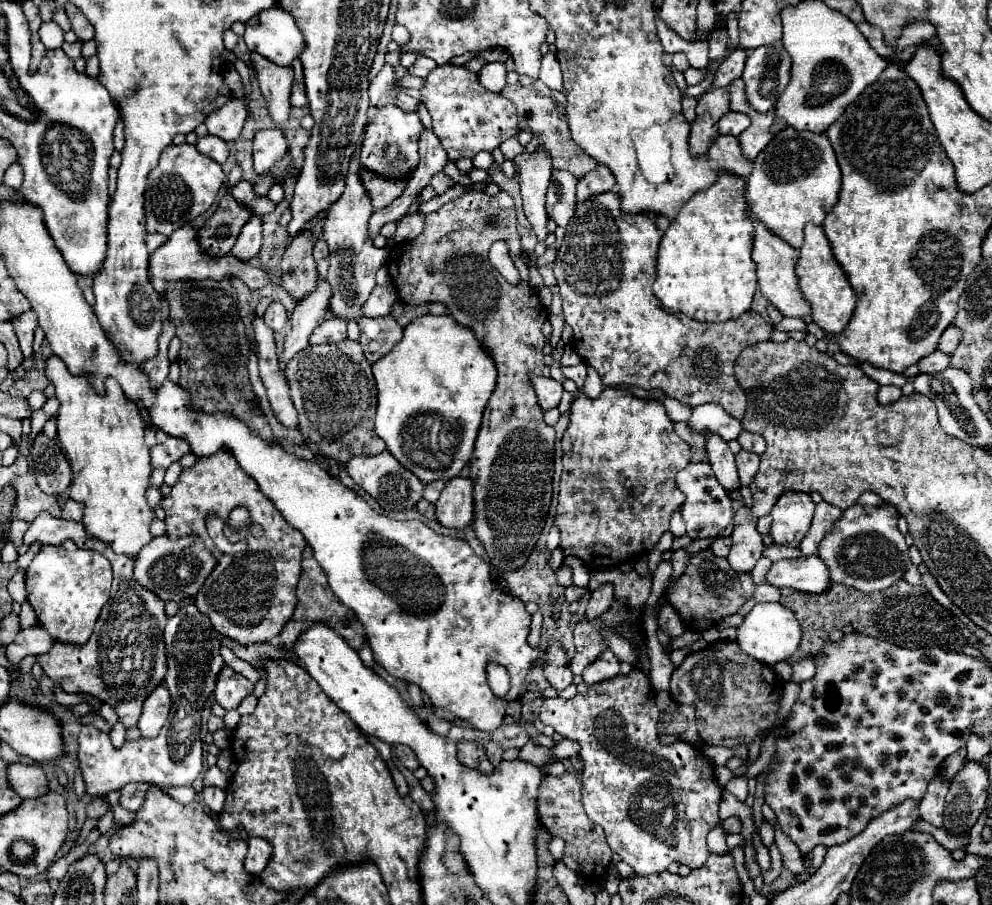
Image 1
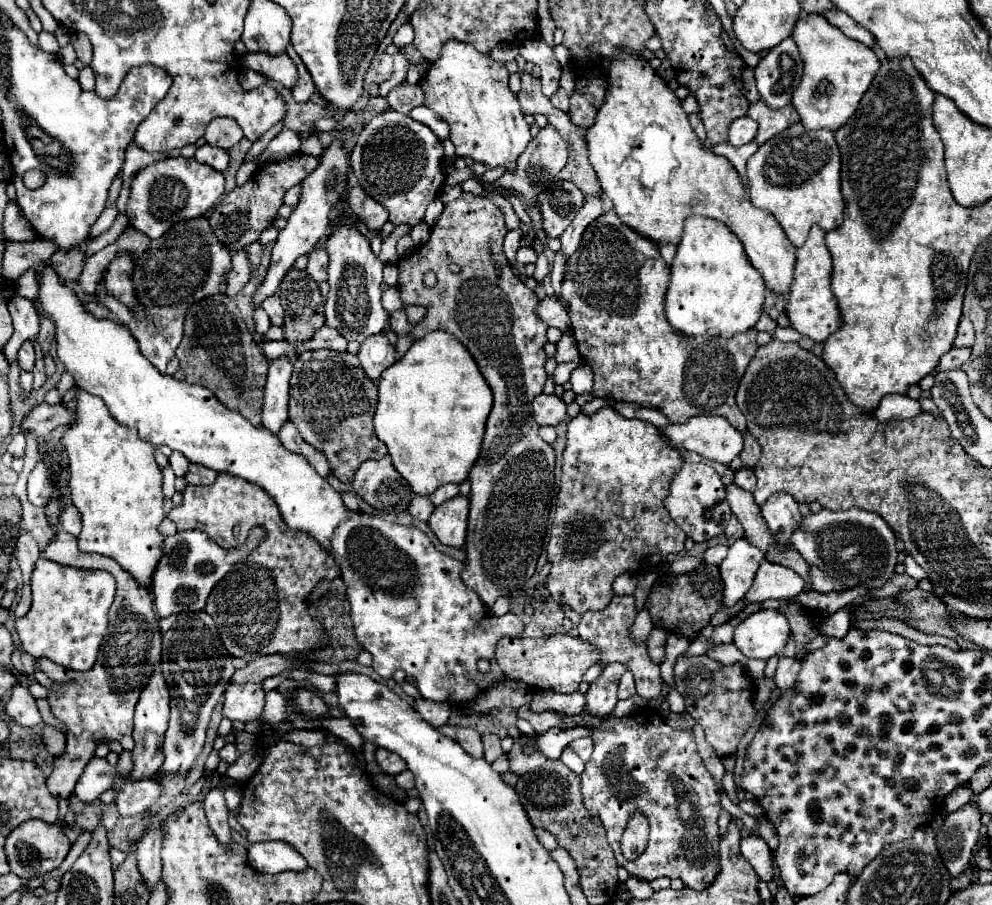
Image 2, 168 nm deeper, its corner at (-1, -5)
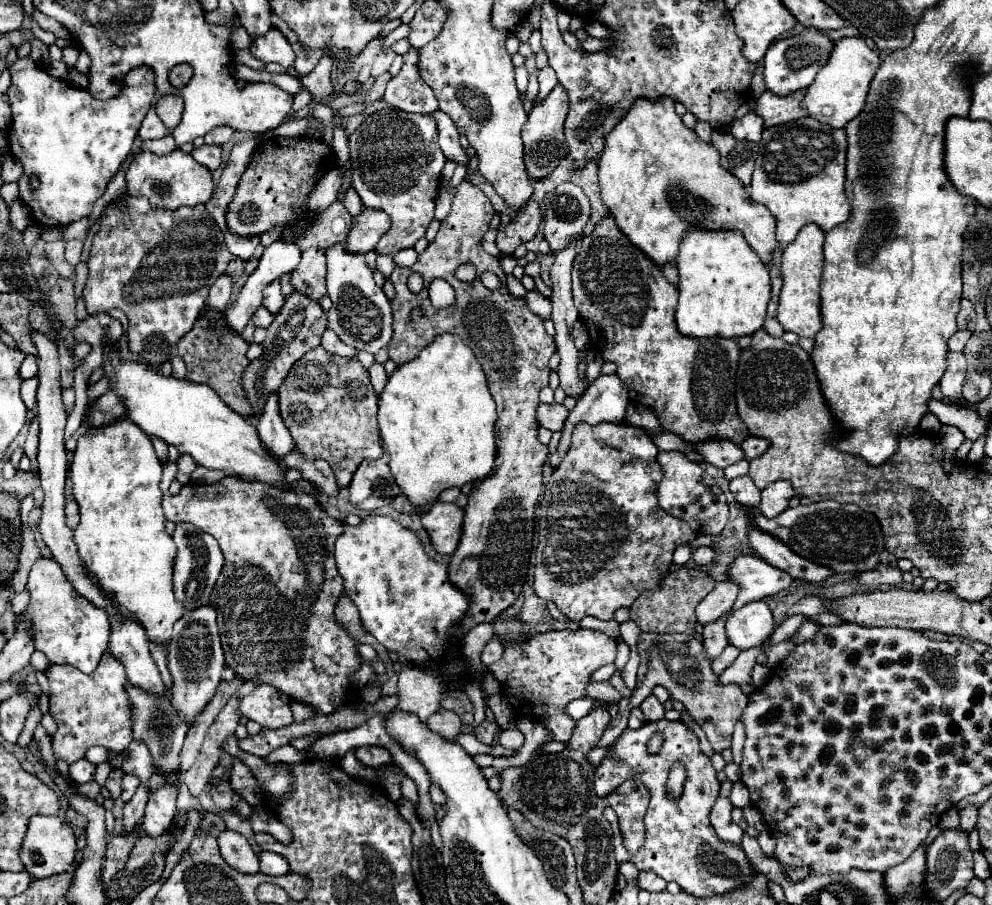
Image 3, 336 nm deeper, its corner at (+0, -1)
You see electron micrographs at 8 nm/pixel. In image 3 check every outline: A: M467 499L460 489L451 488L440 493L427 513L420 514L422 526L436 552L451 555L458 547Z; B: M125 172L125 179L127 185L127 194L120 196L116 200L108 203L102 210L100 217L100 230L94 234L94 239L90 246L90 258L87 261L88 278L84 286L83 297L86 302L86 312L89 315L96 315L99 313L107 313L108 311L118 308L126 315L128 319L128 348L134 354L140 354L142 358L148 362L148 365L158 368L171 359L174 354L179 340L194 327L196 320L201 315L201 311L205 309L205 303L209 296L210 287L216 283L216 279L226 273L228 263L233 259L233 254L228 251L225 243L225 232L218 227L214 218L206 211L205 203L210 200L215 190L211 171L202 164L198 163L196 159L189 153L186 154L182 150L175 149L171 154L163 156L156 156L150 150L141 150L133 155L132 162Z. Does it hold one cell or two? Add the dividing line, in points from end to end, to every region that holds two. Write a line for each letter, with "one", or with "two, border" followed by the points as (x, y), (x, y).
A: two, border (437, 501), (455, 503), (463, 509)
B: two, border (126, 194), (143, 195), (153, 206), (161, 206), (173, 210), (180, 206), (204, 203)

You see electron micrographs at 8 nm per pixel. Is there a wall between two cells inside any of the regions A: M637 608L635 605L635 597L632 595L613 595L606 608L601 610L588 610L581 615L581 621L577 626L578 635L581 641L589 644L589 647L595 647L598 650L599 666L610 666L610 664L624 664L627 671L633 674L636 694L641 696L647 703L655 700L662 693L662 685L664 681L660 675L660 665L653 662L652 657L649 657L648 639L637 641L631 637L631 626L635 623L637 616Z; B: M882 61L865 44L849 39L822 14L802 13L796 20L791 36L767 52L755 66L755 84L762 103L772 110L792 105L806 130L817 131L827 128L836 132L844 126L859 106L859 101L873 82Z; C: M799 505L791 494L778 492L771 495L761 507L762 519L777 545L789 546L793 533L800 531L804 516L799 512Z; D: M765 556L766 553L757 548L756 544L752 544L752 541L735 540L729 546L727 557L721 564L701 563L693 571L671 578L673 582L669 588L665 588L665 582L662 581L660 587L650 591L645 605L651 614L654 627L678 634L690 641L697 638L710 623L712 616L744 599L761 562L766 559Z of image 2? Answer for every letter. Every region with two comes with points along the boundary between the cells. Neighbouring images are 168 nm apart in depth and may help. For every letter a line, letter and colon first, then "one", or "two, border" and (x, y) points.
A: one
B: two, border (790, 36), (796, 45), (802, 63), (802, 74), (792, 91), (790, 104)
C: one
D: two, border (718, 565), (723, 584), (723, 595), (720, 601), (726, 606)

